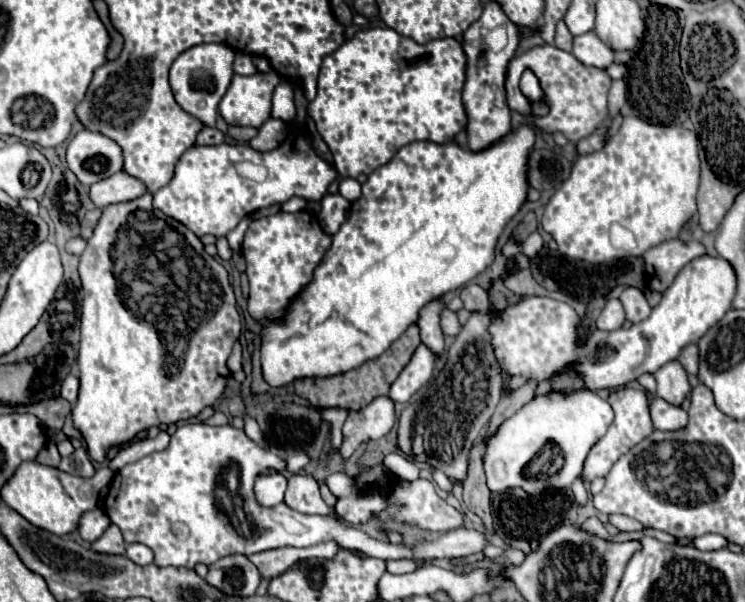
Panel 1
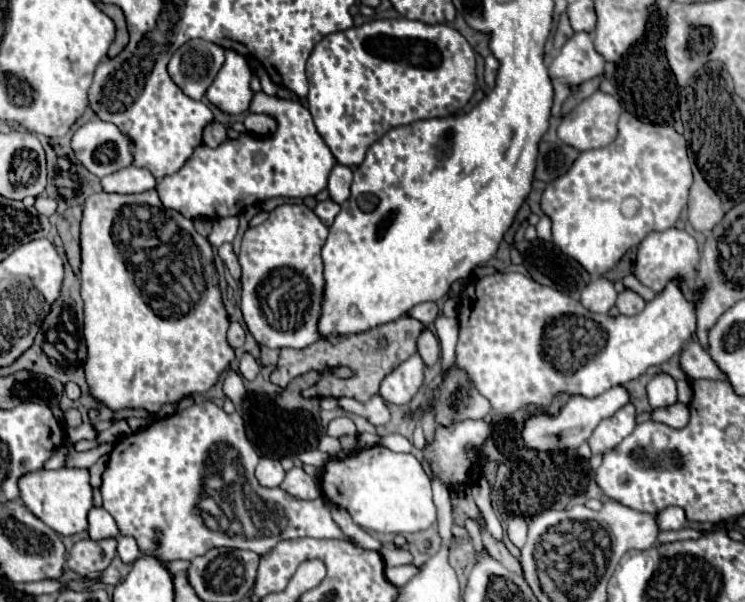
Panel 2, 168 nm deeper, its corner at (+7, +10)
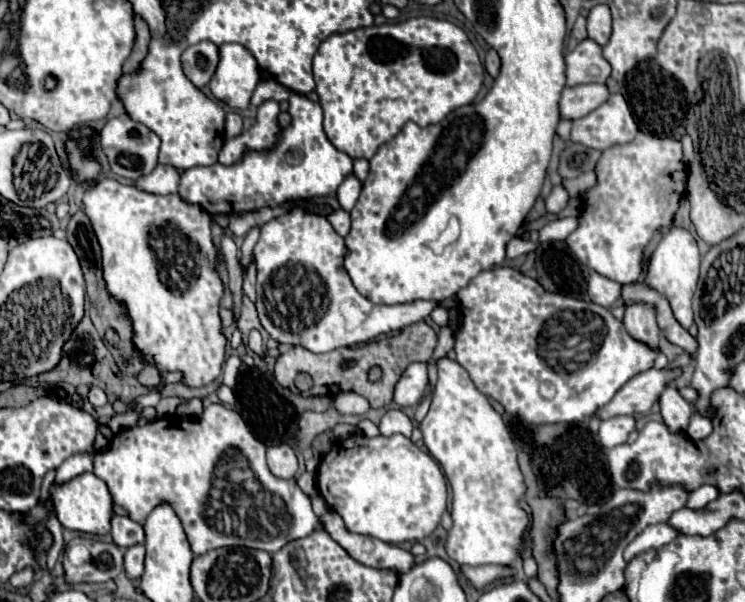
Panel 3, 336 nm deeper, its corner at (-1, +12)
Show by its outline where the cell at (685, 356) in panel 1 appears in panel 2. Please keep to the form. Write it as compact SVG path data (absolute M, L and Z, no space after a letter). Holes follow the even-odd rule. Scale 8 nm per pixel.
M688 342L684 350L680 352L680 366L682 370L696 378L708 378L708 380L726 380L726 374L712 362L710 354L702 350L696 342Z

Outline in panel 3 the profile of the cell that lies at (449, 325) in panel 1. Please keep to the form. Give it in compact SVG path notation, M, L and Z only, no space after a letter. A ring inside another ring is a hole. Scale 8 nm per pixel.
M294 208L284 216L266 222L260 228L260 240L254 246L253 255L258 270L256 278L256 312L264 330L280 344L304 346L310 352L330 352L340 346L356 346L368 342L380 334L396 332L404 326L420 322L430 316L438 306L434 300L414 300L398 306L376 306L368 298L360 296L352 286L350 276L344 272L344 238L332 228L326 216Z

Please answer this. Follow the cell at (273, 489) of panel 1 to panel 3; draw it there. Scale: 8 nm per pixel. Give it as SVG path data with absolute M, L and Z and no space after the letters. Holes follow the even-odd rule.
M288 444L270 446L268 448L268 468L278 478L294 478L298 460L296 460L292 446L288 446Z

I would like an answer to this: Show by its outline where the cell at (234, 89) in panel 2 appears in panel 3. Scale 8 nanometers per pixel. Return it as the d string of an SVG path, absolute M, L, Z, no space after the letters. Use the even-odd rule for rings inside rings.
M222 44L218 70L208 84L212 94L230 108L248 108L258 82L260 68L256 58L242 44Z

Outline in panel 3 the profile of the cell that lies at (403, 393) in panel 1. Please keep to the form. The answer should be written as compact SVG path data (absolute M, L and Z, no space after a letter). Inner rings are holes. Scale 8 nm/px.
M414 362L404 370L402 378L396 382L394 402L400 408L418 406L426 394L426 388L428 388L428 364Z

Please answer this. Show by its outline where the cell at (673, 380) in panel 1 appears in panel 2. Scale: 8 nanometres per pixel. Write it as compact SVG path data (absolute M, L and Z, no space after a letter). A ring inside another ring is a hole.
M660 372L656 374L650 384L648 384L648 404L652 406L652 410L658 408L668 408L672 404L676 404L676 382L672 376Z

